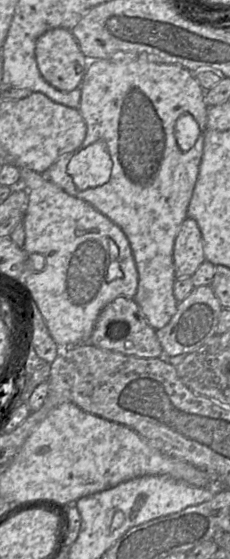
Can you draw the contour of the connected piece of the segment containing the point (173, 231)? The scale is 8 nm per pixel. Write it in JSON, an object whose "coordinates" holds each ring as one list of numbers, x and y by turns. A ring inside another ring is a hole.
{"coordinates":[[138,57,90,60,80,89,81,97,78,110,86,124,84,141,75,151,59,157,47,170,45,176,66,193,92,205,124,232,129,241,138,272,137,292,133,299,140,307,149,325,155,330,159,330,168,324,172,316,176,313,178,305,178,301,173,293,173,286,176,279,173,263,173,246,181,224,187,217,188,205,192,197,202,159,208,111,208,106,205,103,205,90,196,80,194,73,180,65,155,63]]}

